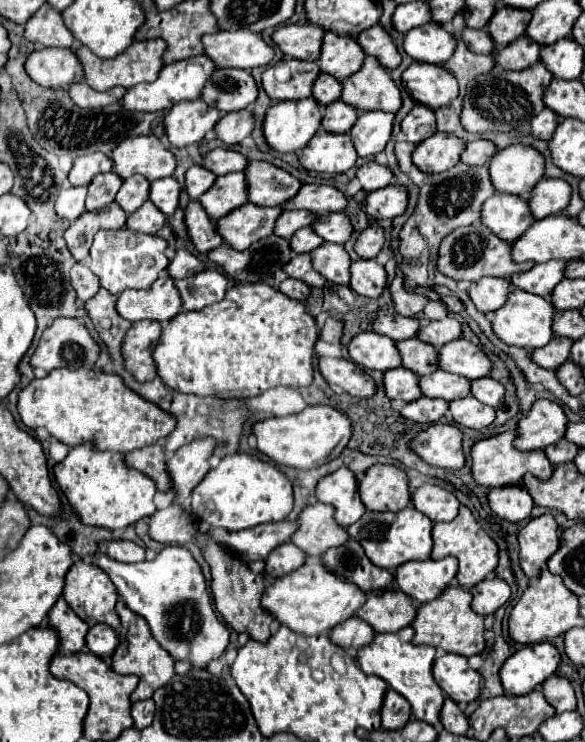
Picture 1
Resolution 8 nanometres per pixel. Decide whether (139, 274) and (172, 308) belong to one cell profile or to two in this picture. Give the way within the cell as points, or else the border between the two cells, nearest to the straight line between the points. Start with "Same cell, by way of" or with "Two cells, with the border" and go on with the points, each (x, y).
Two cells, with the border (118, 296), (123, 291), (126, 290), (141, 290), (152, 286), (152, 284), (156, 282), (156, 280), (159, 278), (159, 275), (165, 271)

